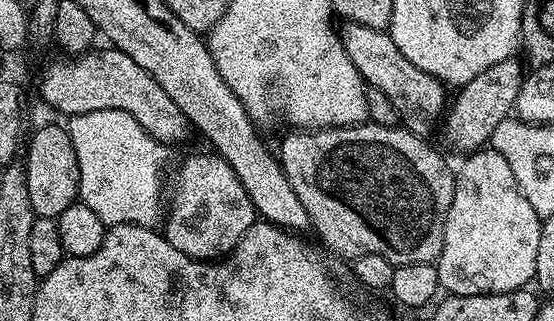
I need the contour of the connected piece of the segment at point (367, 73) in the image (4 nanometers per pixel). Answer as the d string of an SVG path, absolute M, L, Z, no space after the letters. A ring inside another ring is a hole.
M344 22L338 28L339 40L343 43L349 61L357 65L368 88L379 89L396 109L399 123L415 135L430 136L431 126L440 122L449 103L448 88L437 77L417 69L393 41L390 30L369 29L369 25ZM448 91L448 95L447 95Z

